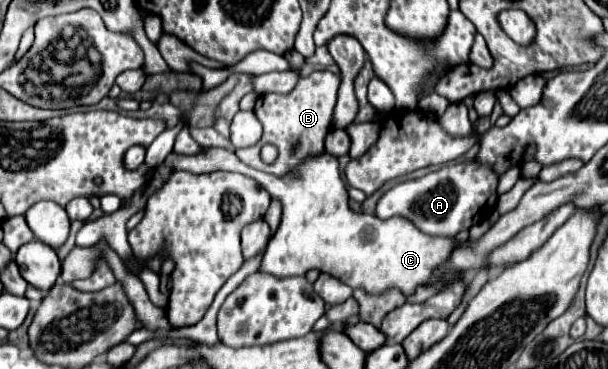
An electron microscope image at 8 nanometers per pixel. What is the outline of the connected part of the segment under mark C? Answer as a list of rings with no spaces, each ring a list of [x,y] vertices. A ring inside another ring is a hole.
[[[207,148],[193,156],[181,156],[181,154],[173,152],[167,156],[165,164],[171,166],[173,170],[185,170],[191,174],[207,174],[207,172],[217,172],[217,170],[241,172],[241,174],[257,180],[273,198],[277,198],[283,204],[281,224],[279,224],[275,236],[269,240],[267,252],[263,256],[263,264],[259,268],[261,272],[273,274],[277,278],[287,278],[293,274],[305,276],[309,270],[317,268],[319,272],[331,274],[333,278],[341,280],[343,284],[351,286],[353,290],[361,288],[367,294],[383,294],[391,288],[397,288],[403,292],[403,296],[409,296],[409,294],[413,294],[413,290],[417,290],[419,284],[429,282],[429,278],[433,278],[433,270],[437,270],[437,266],[443,266],[449,260],[449,254],[453,254],[453,250],[457,246],[461,246],[461,242],[457,242],[455,238],[431,238],[427,234],[421,234],[405,218],[379,220],[377,216],[371,216],[365,212],[353,212],[347,204],[347,188],[345,188],[343,174],[339,170],[339,162],[333,154],[327,154],[327,152],[309,156],[305,162],[301,162],[289,174],[283,174],[283,176],[273,176],[273,174],[255,170],[255,168],[243,164],[235,156],[235,152],[225,150],[225,148]]]

